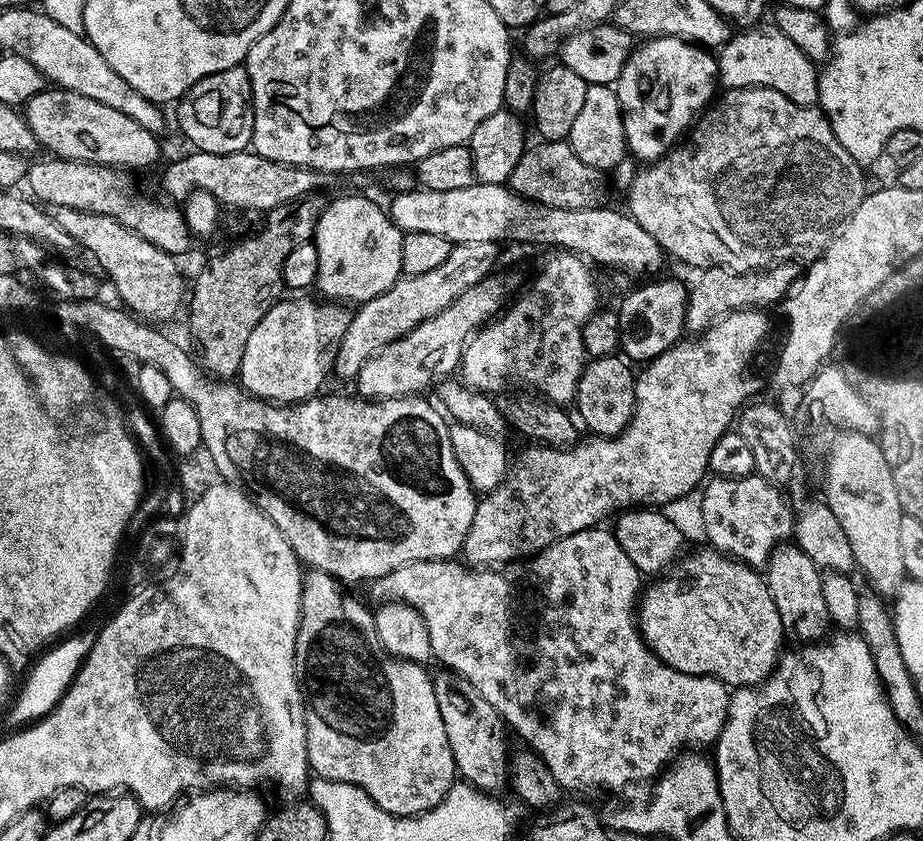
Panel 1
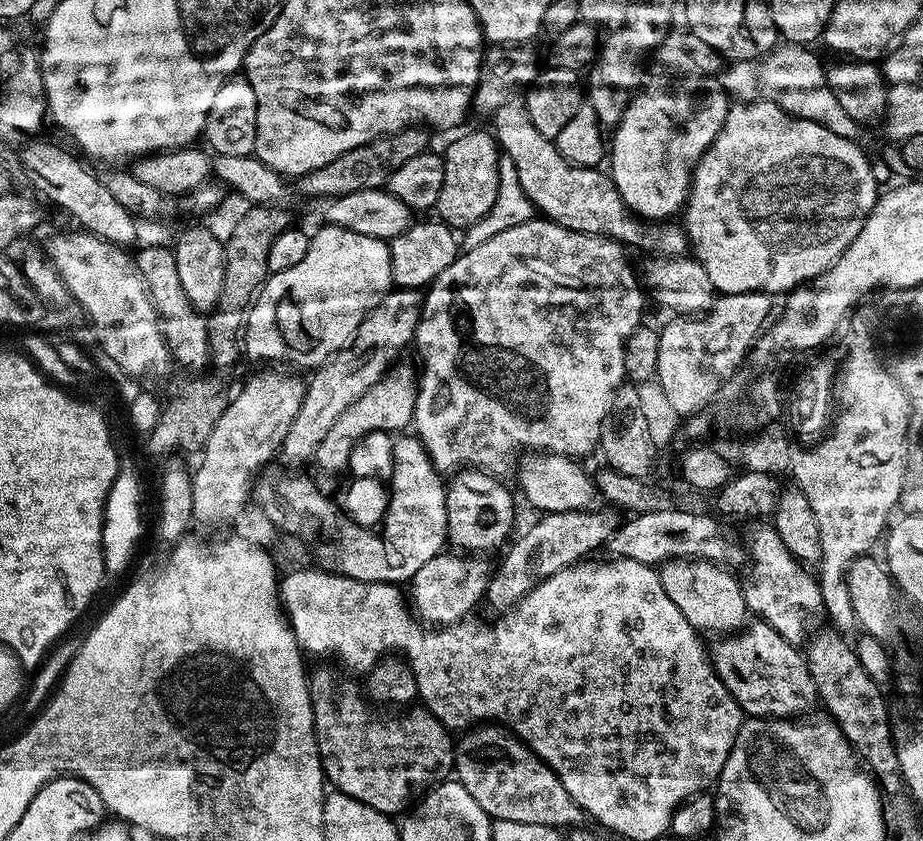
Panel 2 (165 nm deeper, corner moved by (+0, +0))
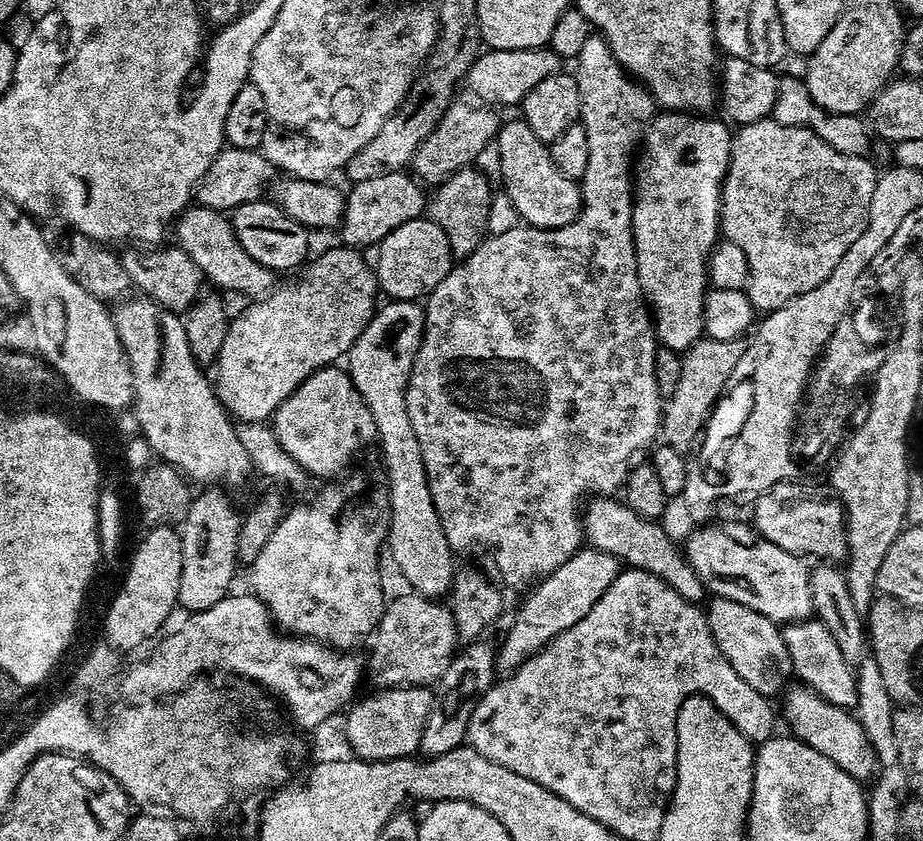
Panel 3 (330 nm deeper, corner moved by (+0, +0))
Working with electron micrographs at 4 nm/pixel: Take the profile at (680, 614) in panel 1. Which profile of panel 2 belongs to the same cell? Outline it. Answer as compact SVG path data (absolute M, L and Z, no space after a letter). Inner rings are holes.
M755 623L717 639L720 641L716 649L710 652L716 676L730 690L741 712L752 718L796 718L799 712L817 707L816 687L805 653L797 645L786 642L770 625Z

